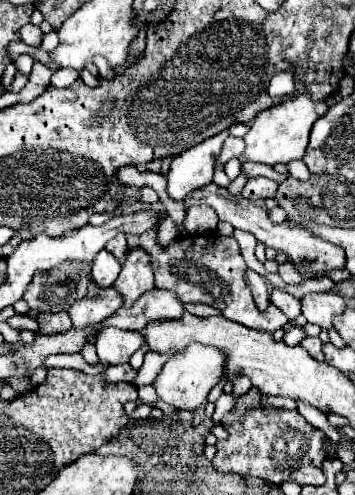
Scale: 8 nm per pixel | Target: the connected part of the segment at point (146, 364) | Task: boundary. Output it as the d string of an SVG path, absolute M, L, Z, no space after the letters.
M169 350L167 353L147 352L144 356L142 366L137 370L133 384L136 387L152 384L164 364L175 355L175 353L174 350Z

